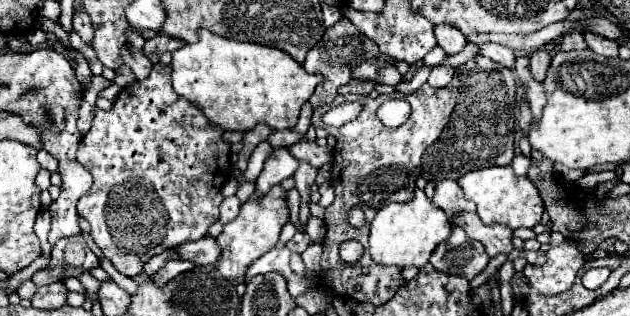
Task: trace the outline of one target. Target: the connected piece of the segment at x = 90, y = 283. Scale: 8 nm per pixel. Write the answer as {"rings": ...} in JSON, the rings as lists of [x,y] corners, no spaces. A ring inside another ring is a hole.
{"rings":[[[82,273],[78,279],[80,279],[80,283],[84,285],[84,289],[86,289],[86,293],[88,293],[88,295],[98,293],[98,289],[100,289],[100,281],[98,281],[98,279],[94,279],[90,273]]]}

